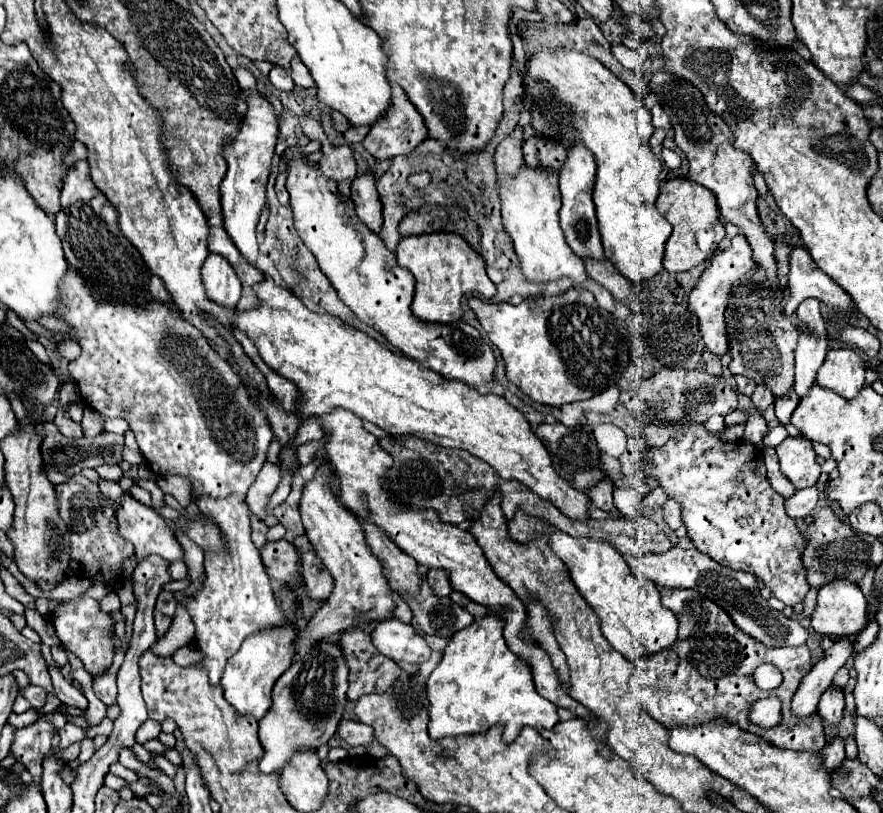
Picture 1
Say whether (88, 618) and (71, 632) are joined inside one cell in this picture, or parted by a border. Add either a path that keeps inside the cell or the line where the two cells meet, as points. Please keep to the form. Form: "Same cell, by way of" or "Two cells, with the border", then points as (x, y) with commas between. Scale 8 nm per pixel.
Same cell, by way of (78, 623)

